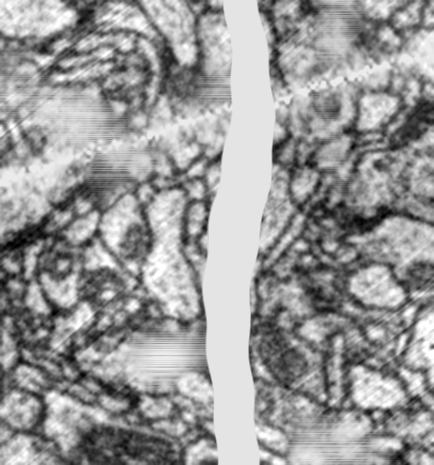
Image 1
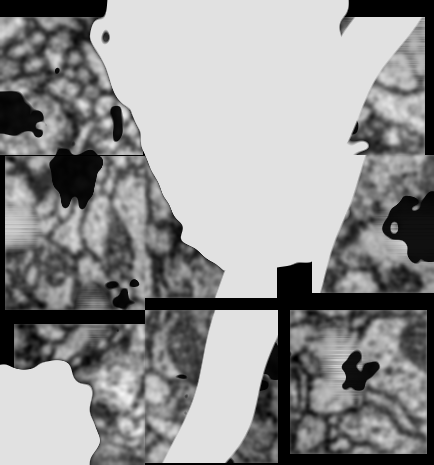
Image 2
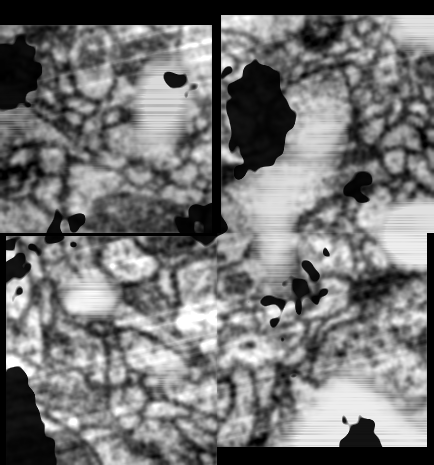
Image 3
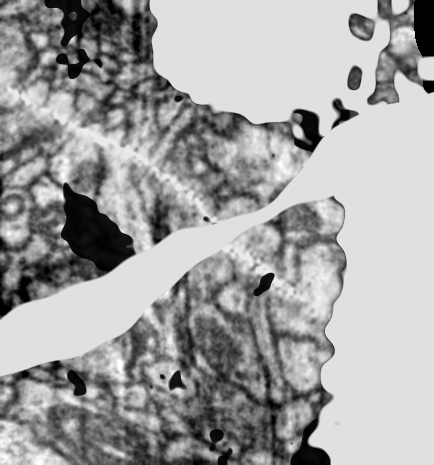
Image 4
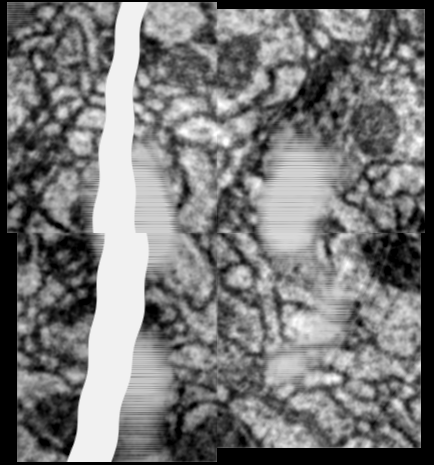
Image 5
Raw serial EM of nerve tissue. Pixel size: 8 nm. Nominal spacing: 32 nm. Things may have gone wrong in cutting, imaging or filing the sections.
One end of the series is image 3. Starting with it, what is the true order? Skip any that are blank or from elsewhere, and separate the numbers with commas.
3, 5, 4, 1, 2

